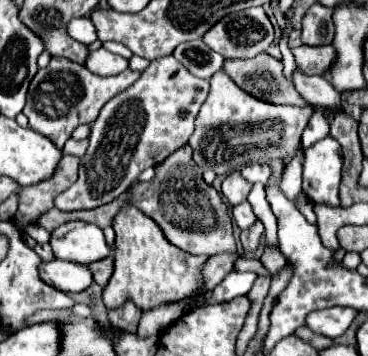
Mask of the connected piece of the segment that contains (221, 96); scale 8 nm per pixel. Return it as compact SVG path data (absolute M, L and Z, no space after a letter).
M221 71L211 79L211 91L195 121L195 133L189 139L193 149L193 161L201 169L213 169L217 175L227 175L249 161L269 161L287 159L295 155L295 147L301 141L301 133L307 127L313 107L293 107L293 105L273 105L251 97L239 89Z

